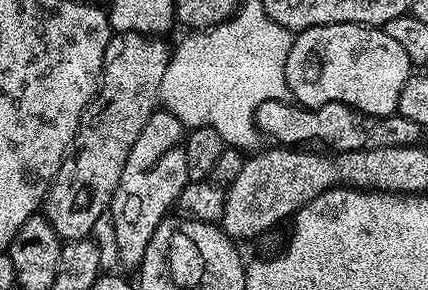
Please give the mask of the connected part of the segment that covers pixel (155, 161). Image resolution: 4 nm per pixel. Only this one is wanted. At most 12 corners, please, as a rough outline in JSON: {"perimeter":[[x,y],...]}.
{"perimeter":[[156,109],[137,137],[109,214],[114,254],[143,264],[189,182],[188,128]]}

